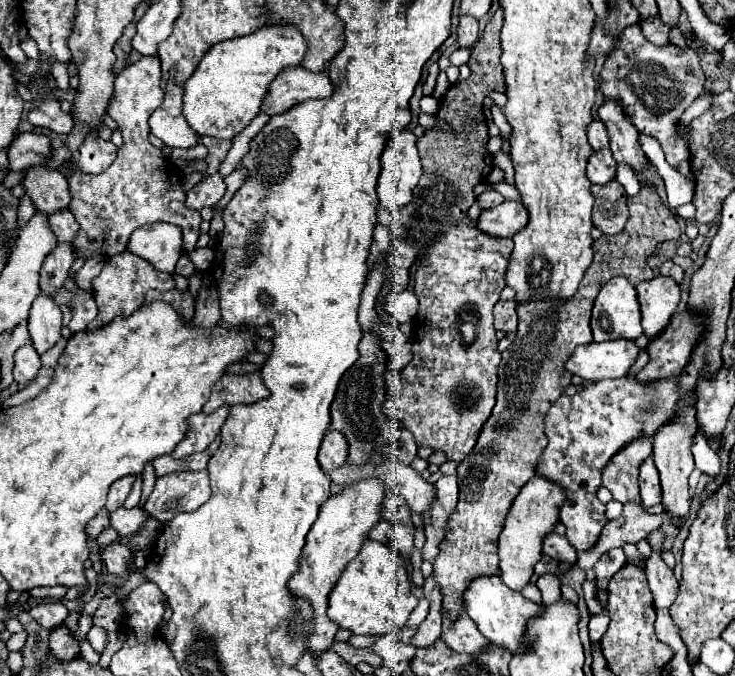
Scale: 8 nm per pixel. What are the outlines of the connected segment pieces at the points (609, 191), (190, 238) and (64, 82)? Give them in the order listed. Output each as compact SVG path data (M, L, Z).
M610 181L606 185L592 185L594 195L594 213L592 225L598 227L604 235L616 235L622 231L628 219L628 205L626 205L626 191L614 189L620 185L618 181Z
M142 57L138 63L126 67L114 81L114 99L108 107L108 115L118 123L124 143L118 149L118 159L98 175L78 173L72 161L62 163L60 173L66 175L70 183L70 211L74 213L80 231L78 241L74 241L76 257L90 259L92 255L112 257L128 247L130 233L140 225L162 221L180 227L184 239L184 251L192 253L200 235L200 213L186 209L186 193L182 191L182 173L174 163L162 157L162 151L148 141L150 127L148 119L152 111L162 105L160 87L160 59Z
M50 61L52 65L52 77L56 79L56 85L60 89L68 89L68 65L66 63L60 63L60 61Z

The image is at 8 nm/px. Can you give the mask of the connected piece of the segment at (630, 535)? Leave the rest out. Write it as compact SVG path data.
M626 503L624 511L618 519L612 519L604 525L602 537L598 539L598 545L594 549L588 549L586 553L578 553L578 565L584 569L594 567L594 563L610 549L622 547L626 543L638 543L650 535L660 523L672 523L672 518L668 513L662 512L660 515L648 515L642 505L636 503Z

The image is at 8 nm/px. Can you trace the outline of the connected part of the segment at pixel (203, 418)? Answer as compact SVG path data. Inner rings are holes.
M222 405L210 415L206 415L206 413L192 415L188 421L190 429L186 433L186 439L176 445L172 457L182 459L182 457L188 457L192 453L206 449L214 441L214 437L220 433L220 427L224 425L228 413L230 413L230 405Z

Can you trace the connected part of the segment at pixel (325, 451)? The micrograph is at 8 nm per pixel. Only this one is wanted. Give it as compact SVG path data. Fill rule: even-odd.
M330 429L320 445L320 453L318 453L318 463L324 471L332 471L338 469L340 465L346 463L348 457L348 441L342 433Z

